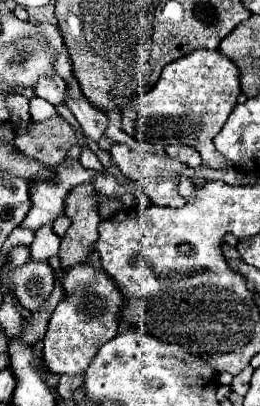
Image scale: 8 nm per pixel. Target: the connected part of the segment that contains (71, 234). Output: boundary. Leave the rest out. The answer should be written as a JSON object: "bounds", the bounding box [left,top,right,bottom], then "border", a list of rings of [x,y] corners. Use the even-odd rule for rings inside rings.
{"bounds":[58,182,100,268],"border":[[[94,182],[78,184],[68,194],[64,212],[72,220],[72,224],[60,242],[60,254],[58,254],[64,268],[88,262],[88,256],[92,254],[90,248],[94,248],[94,242],[98,240],[100,214],[94,194],[96,194]]]}

